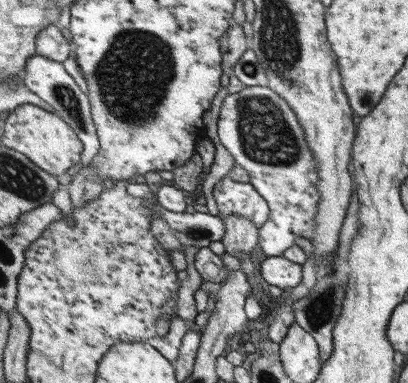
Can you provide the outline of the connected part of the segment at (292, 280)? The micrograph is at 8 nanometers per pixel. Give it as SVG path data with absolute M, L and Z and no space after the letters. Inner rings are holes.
M282 255L267 256L261 262L260 272L276 293L294 289L295 286L302 284L303 280L303 265L292 262L291 259L284 258Z

